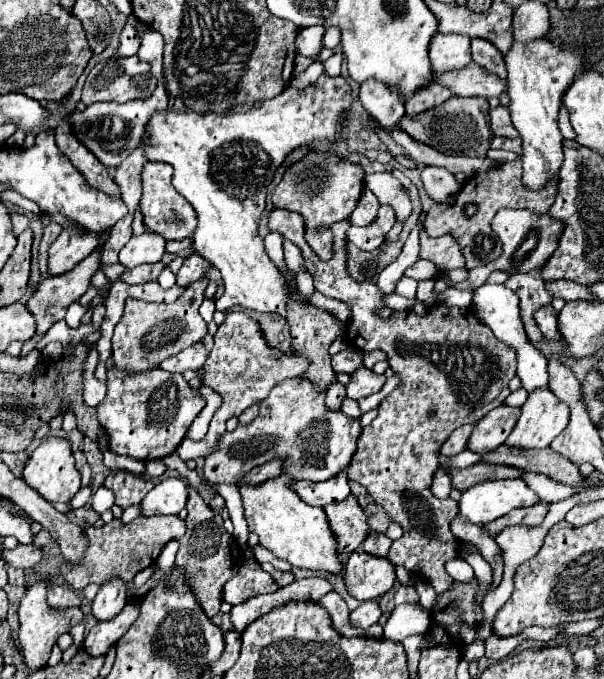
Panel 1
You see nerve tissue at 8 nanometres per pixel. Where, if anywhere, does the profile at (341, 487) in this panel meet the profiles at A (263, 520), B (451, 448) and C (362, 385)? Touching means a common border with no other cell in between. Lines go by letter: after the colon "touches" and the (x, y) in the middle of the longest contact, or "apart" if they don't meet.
A: touches (302, 498)
B: apart
C: apart

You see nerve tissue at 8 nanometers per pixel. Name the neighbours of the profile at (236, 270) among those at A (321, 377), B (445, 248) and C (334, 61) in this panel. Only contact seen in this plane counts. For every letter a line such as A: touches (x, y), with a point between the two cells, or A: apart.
A: touches (287, 302)
B: apart
C: touches (331, 76)

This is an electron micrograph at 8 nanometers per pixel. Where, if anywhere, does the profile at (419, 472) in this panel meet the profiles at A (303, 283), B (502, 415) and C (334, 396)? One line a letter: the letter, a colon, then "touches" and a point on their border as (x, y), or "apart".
A: touches (312, 278)
B: touches (488, 413)
C: apart

